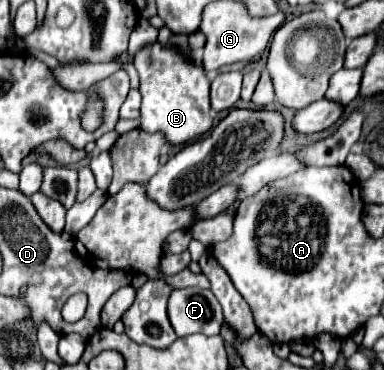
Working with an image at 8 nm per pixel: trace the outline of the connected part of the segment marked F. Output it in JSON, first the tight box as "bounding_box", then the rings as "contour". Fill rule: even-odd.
{"bounding_box":[167,287,223,337],"contour":[[[185,287],[171,291],[167,315],[177,337],[193,333],[219,335],[221,331],[223,311],[217,297],[209,289]]]}

